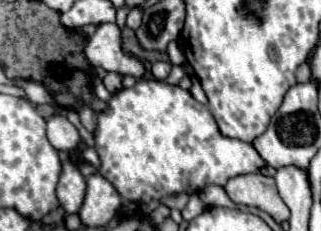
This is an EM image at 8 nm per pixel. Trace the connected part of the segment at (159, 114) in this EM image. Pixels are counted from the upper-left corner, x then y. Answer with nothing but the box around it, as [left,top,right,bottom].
[95,79,267,203]

